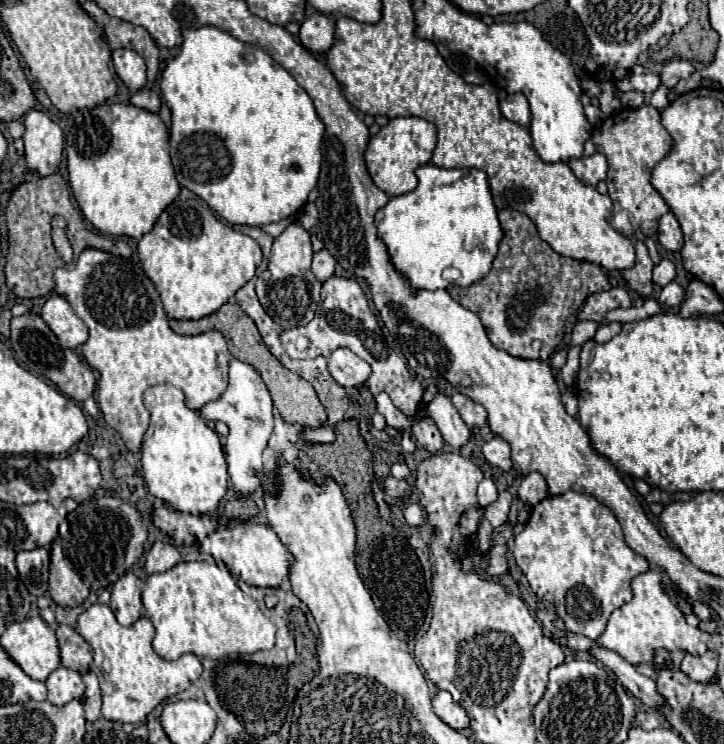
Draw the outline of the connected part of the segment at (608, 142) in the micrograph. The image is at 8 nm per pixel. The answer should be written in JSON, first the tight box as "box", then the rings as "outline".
{"box":[593,105,673,237],"outline":[[[641,105],[637,109],[623,109],[607,117],[601,127],[593,133],[593,143],[599,153],[607,157],[607,187],[613,199],[613,225],[623,229],[627,237],[633,237],[633,229],[641,229],[643,235],[653,235],[659,229],[659,219],[669,211],[665,199],[651,187],[653,167],[671,153],[673,137],[661,125],[661,115],[651,105]]]}

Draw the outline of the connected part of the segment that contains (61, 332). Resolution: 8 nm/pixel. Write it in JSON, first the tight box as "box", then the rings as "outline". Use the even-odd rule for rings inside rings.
{"box":[41,295,89,349],"outline":[[[53,295],[47,299],[41,309],[41,317],[57,335],[57,339],[69,349],[77,349],[89,337],[85,323],[73,313],[69,303],[61,295]]]}

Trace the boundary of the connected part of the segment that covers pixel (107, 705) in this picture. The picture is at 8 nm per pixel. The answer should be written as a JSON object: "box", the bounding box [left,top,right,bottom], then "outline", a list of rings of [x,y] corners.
{"box":[77,605,203,723],"outline":[[[91,605],[79,615],[77,631],[93,647],[91,671],[99,677],[103,693],[103,717],[121,723],[143,721],[161,701],[185,691],[203,671],[201,661],[193,653],[185,653],[175,661],[161,659],[153,647],[153,625],[147,617],[137,619],[133,625],[123,627],[115,619],[109,605]]]}

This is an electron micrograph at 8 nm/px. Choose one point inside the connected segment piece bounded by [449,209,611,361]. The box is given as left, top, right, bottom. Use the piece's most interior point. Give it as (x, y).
(531, 291)

